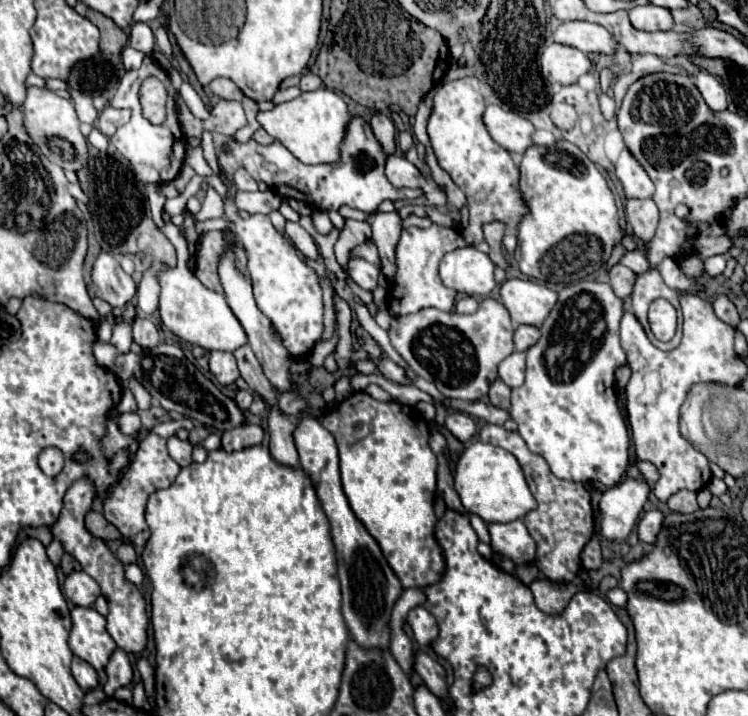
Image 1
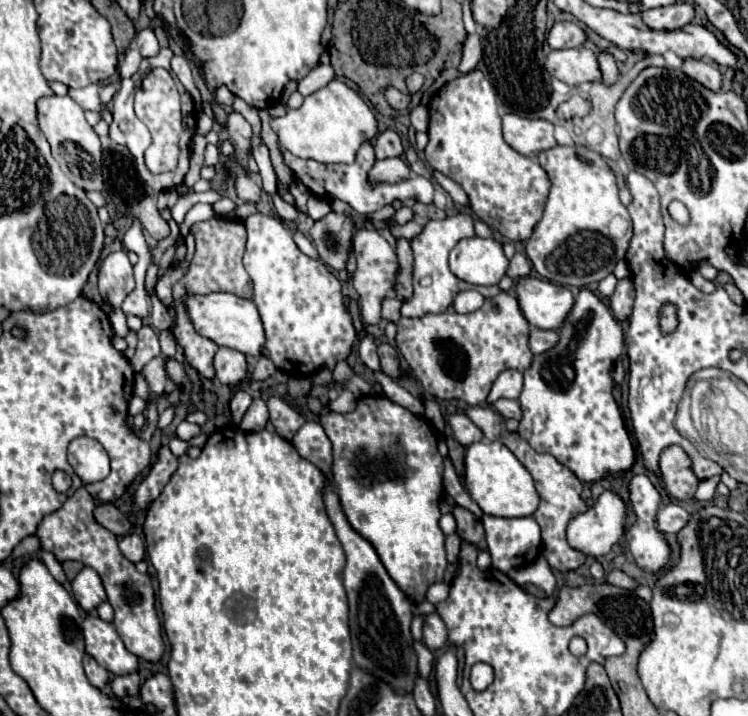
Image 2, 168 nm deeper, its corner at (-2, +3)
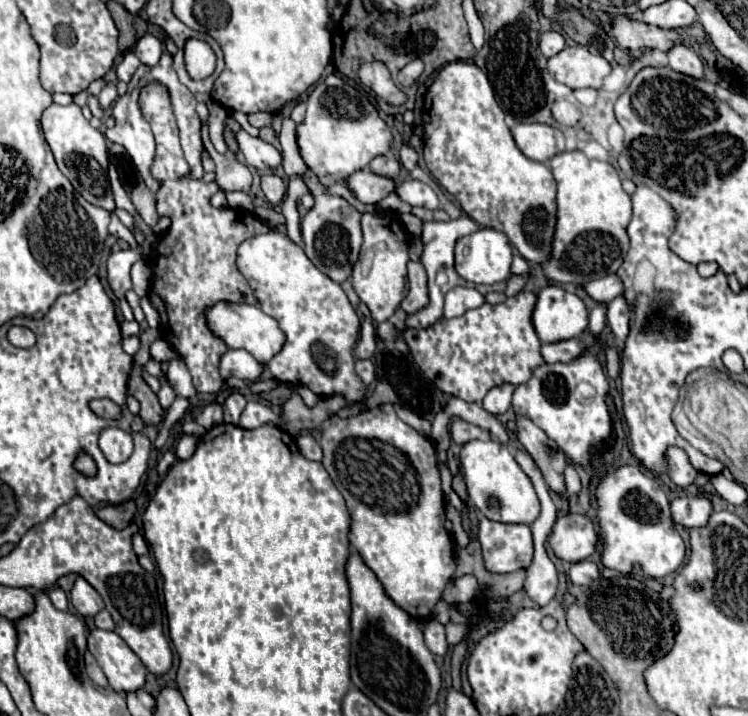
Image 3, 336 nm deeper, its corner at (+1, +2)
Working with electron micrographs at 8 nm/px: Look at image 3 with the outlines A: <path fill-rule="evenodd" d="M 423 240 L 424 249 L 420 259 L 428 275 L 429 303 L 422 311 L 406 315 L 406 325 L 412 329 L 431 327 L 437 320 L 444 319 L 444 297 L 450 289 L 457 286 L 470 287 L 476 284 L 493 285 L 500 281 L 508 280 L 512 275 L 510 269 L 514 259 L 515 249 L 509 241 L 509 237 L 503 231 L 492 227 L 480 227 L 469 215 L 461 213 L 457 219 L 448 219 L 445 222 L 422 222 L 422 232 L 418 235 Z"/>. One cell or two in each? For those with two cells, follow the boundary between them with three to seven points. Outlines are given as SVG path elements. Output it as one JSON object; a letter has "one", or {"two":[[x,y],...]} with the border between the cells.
{"A":{"two":[[481,227],[471,234],[462,236],[453,248],[454,269],[461,277],[472,284]]}}

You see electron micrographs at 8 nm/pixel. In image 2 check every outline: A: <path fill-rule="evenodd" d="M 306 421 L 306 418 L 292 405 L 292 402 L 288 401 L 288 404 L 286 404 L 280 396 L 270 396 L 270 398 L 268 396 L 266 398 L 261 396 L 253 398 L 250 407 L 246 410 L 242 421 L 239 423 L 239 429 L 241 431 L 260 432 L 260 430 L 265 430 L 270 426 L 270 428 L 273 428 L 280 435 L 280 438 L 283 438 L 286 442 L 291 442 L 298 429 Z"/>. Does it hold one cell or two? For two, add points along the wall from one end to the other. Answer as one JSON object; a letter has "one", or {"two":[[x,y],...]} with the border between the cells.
{"A":{"two":[[266,398],[265,404],[269,425]]}}

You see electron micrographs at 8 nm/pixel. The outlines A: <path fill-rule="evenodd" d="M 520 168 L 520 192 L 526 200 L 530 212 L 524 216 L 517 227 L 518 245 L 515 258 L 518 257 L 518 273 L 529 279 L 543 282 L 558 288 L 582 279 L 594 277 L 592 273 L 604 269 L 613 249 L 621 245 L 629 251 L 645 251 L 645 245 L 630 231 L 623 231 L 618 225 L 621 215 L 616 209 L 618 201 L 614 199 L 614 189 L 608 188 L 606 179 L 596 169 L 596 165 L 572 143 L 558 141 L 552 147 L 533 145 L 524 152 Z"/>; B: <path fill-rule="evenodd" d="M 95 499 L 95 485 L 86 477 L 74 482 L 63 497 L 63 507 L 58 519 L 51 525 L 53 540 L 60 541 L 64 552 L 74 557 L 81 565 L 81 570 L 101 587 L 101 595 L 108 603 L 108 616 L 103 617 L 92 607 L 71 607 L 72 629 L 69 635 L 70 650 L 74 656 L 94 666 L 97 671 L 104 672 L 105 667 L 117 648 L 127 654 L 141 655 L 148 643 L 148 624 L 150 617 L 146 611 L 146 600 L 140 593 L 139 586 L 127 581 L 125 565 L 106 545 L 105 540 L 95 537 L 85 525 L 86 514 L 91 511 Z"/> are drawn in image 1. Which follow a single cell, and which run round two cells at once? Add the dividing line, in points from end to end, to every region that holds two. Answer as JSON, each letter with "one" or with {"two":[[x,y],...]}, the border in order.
{"A":"one","B":{"two":[[105,618],[105,628],[117,647]]}}

